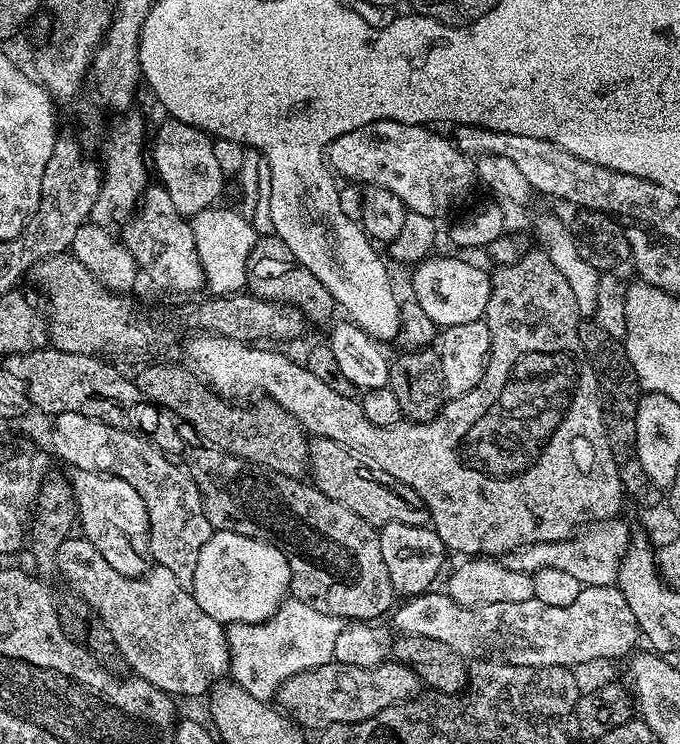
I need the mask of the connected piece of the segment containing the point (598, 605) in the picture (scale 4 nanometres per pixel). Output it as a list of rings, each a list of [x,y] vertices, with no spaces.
[[[616,586],[581,587],[570,606],[546,606],[546,602],[531,599],[467,608],[443,591],[436,591],[429,590],[405,599],[404,605],[401,608],[399,605],[391,613],[390,620],[396,623],[398,631],[404,632],[405,637],[421,636],[446,642],[450,650],[465,658],[484,658],[495,654],[503,663],[514,666],[575,669],[576,664],[588,664],[591,660],[627,657],[637,647],[636,640],[641,639],[634,614],[630,614],[626,598]]]

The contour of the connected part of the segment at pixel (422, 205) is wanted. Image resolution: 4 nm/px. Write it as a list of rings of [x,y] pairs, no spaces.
[[[375,120],[342,134],[326,149],[335,175],[360,186],[385,188],[395,194],[409,212],[441,218],[474,184],[474,164],[451,139],[422,124]]]

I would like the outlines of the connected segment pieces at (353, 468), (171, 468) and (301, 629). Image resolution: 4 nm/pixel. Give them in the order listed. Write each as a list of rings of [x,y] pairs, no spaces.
[[[324,436],[309,439],[308,462],[314,487],[326,494],[326,498],[342,502],[346,510],[354,510],[354,514],[358,514],[358,518],[368,524],[383,526],[390,522],[406,522],[406,526],[425,526],[429,523],[430,513],[422,498],[410,498],[409,493],[402,490],[401,485],[394,480],[377,478],[358,457],[338,442]]]
[[[57,412],[52,420],[51,451],[61,456],[73,469],[107,472],[130,482],[148,511],[148,550],[156,564],[166,566],[182,585],[191,585],[198,554],[212,537],[213,529],[204,513],[204,500],[198,486],[179,463],[165,456],[151,440],[130,434],[121,428],[106,426],[86,414]]]
[[[285,599],[269,620],[260,624],[230,624],[226,628],[227,647],[232,662],[231,679],[240,684],[246,694],[268,702],[279,693],[281,686],[302,670],[333,663],[334,641],[344,629],[345,621],[337,616],[322,614],[306,606],[306,602]]]

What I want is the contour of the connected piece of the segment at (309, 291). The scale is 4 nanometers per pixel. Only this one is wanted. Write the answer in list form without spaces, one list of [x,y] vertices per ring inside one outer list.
[[[274,234],[267,235],[257,239],[248,259],[247,291],[263,300],[298,306],[309,321],[327,325],[333,319],[331,316],[338,312],[338,305],[330,290],[326,290],[326,286],[322,286],[322,282],[318,282],[318,278],[314,278],[314,274],[310,274],[310,270],[306,270],[306,266],[302,266],[294,254],[290,254],[290,246],[286,246],[286,242]]]

